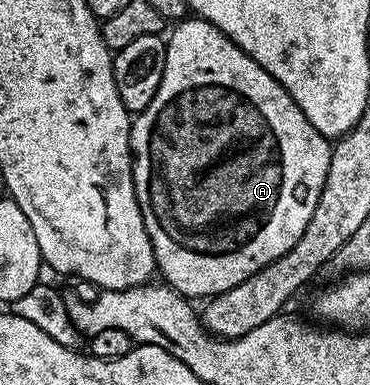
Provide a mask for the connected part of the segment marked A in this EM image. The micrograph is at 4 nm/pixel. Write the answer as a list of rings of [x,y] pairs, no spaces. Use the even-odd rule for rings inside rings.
[[[185,19],[173,24],[171,29],[166,37],[166,67],[162,83],[158,83],[158,91],[154,91],[150,107],[135,114],[132,123],[132,178],[138,207],[152,240],[159,276],[164,276],[165,278],[161,278],[183,297],[211,299],[222,291],[230,291],[230,287],[238,287],[243,281],[250,279],[250,275],[262,271],[262,267],[286,255],[286,251],[290,251],[290,247],[294,247],[294,243],[302,239],[306,223],[310,223],[310,215],[314,215],[314,207],[318,207],[318,195],[322,195],[322,187],[326,183],[326,175],[332,162],[332,145],[329,138],[322,136],[314,123],[306,119],[292,96],[267,71],[258,67],[258,63],[254,63],[250,55],[243,53],[221,29],[214,27],[209,21],[199,19]]]

